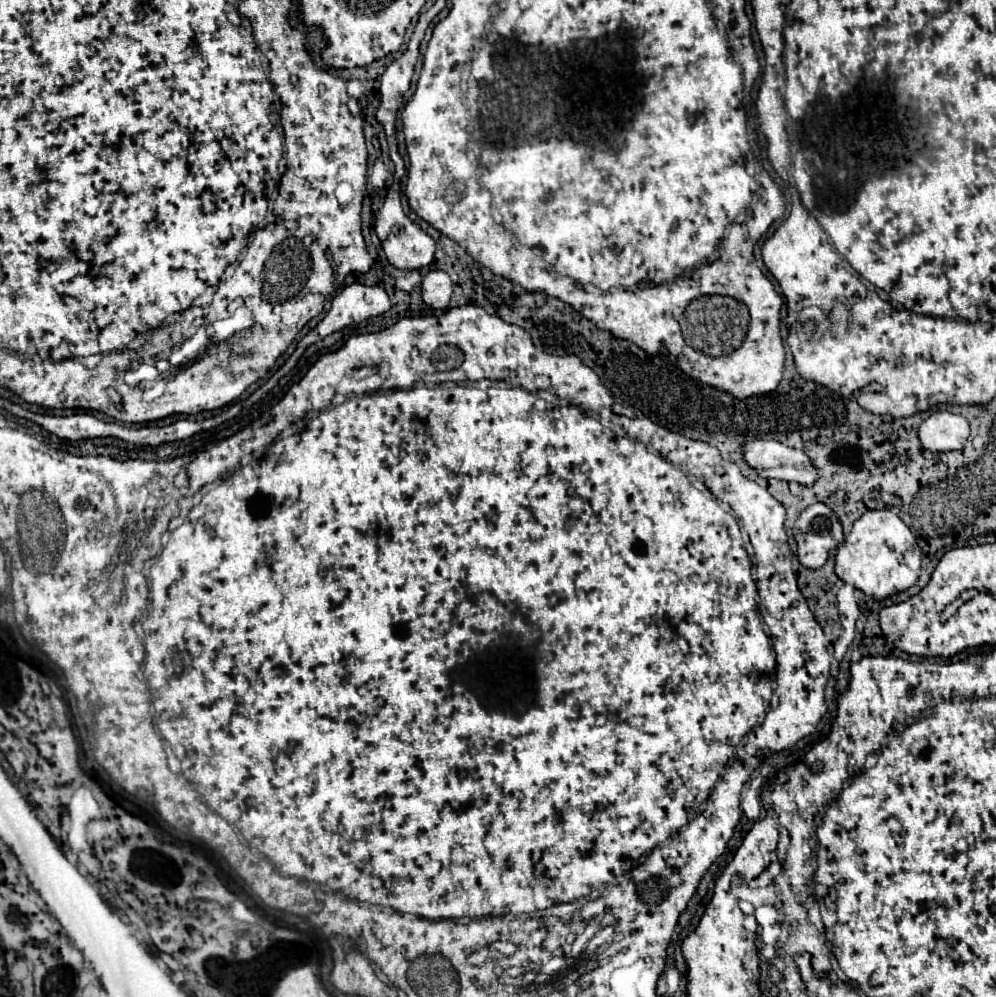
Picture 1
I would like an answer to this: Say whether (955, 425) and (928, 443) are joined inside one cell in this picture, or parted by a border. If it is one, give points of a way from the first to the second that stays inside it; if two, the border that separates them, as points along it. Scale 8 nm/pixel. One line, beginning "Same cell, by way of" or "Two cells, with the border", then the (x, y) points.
Same cell, by way of (945, 425)

